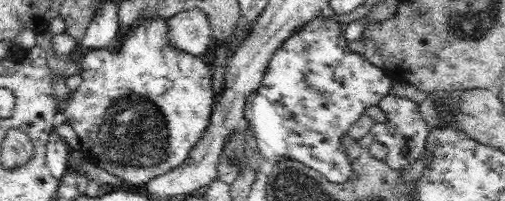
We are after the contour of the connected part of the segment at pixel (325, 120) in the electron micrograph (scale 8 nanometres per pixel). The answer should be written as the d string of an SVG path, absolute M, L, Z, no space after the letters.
M317 17L295 31L272 54L259 88L251 93L251 96L247 99L246 108L244 109L244 115L248 122L248 130L255 137L258 152L261 153L264 158L272 160L274 163L283 160L283 158L290 158L291 160L301 162L304 165L310 166L312 169L318 170L327 180L334 183L342 183L349 180L350 174L352 173L352 166L349 162L349 157L343 148L342 136L348 134L351 124L358 118L361 118L369 106L377 106L384 96L391 94L393 80L386 76L382 67L374 66L374 64L365 59L363 55L351 51L351 47L349 47L347 43L347 39L345 38L345 25L338 23L329 17Z

